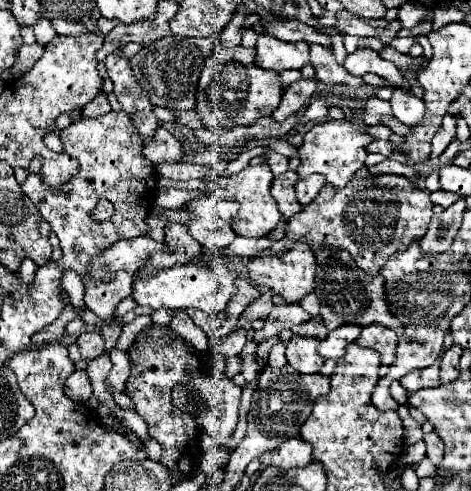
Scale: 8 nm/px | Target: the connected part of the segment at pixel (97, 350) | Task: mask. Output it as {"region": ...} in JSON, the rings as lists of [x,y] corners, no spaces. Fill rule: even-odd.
{"region":[[[89,330],[89,332],[79,334],[77,344],[81,348],[83,360],[93,360],[103,352],[103,336],[97,330]]]}

